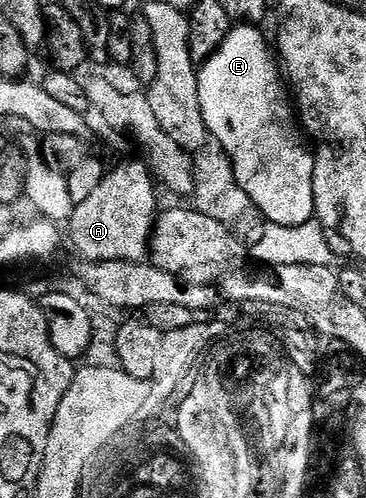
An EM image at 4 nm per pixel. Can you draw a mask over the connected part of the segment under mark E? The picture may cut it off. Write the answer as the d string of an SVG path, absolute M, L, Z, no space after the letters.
M239 24L232 27L230 34L226 36L225 42L211 53L210 56L202 63L200 67L199 78L198 78L198 96L200 102L200 108L202 110L202 117L205 118L205 124L210 130L211 134L219 140L222 148L230 158L232 166L234 168L236 180L249 198L256 204L258 210L262 213L266 221L272 225L283 225L283 226L297 226L303 225L305 222L311 220L315 213L315 199L313 198L313 170L315 169L315 159L310 147L305 146L306 139L295 121L293 113L293 104L289 102L287 96L287 86L278 64L274 51L269 48L268 42L264 36L251 24Z

